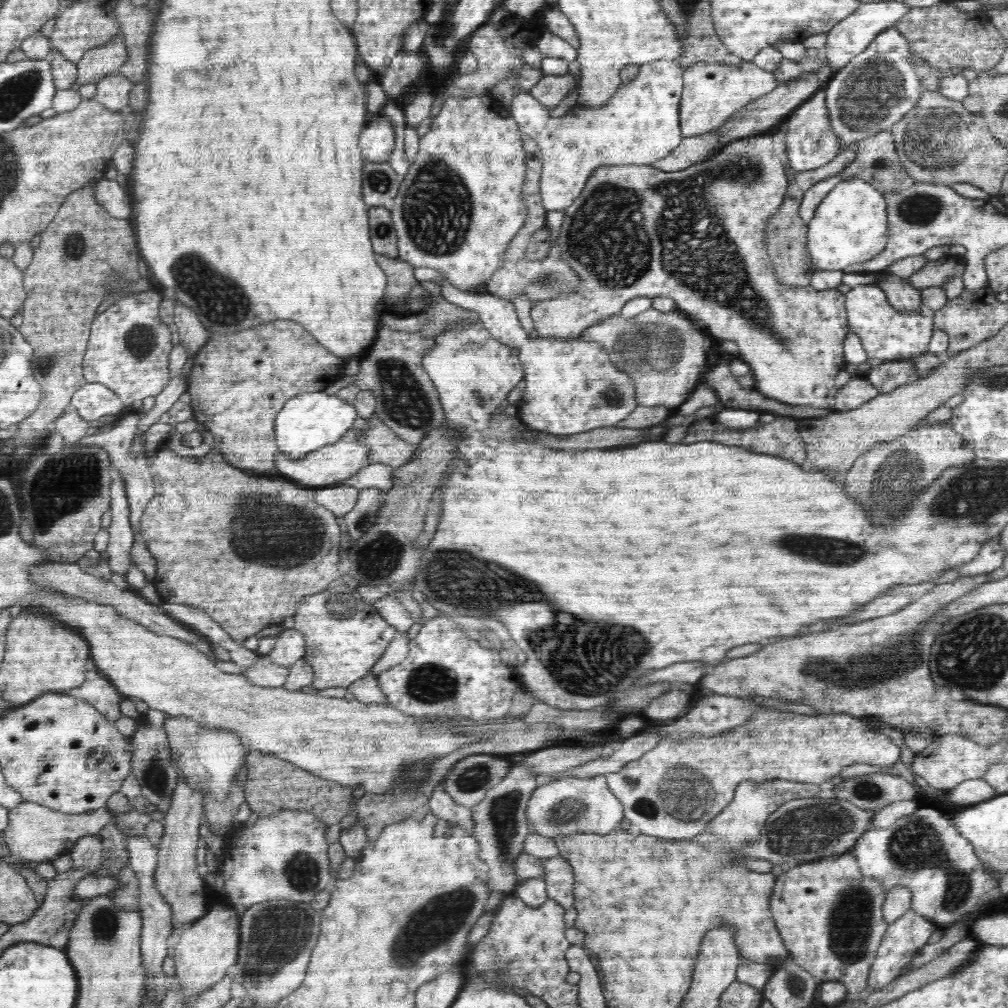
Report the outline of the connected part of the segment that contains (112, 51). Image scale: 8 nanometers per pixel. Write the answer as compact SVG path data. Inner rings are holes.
M115 37L104 46L96 46L76 63L76 80L72 88L80 88L86 82L97 83L99 79L117 72L127 61L127 48L123 37Z

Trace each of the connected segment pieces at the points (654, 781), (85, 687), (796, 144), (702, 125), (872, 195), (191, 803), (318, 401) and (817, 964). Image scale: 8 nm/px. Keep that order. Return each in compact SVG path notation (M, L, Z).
M758 706L752 719L743 726L707 738L686 741L662 739L655 748L632 760L614 773L606 774L607 786L624 807L624 817L630 820L633 831L661 839L686 840L697 837L707 824L734 798L740 782L772 782L786 780L800 785L819 786L841 775L844 768L856 762L872 766L899 764L900 746L885 734L868 728L858 717L848 714L820 714L812 716L790 712L775 712Z
M88 670L82 686L67 690L65 693L71 695L72 698L82 698L89 702L114 724L121 718L120 701L124 697L107 678L96 670Z
M816 91L806 102L803 102L796 110L783 121L785 126L785 152L789 159L791 170L802 172L814 170L828 162L832 162L839 154L841 146L839 138L831 127L828 109L825 105L825 91Z
M744 61L740 66L706 62L692 64L683 74L683 93L679 106L679 123L683 138L718 129L732 117L732 114L768 94L776 85L777 80L773 72L756 66L753 61Z
M846 178L828 192L808 226L808 253L816 270L842 270L886 249L889 231L885 195L862 178Z
M180 776L172 804L165 814L164 832L159 840L157 865L153 874L155 887L171 908L171 925L174 929L202 918L207 912L204 902L204 885L201 870L196 863L197 842L199 838L200 819L204 812L202 800L204 791L196 791L188 787L186 779Z
M310 391L296 395L296 398L290 398L276 414L274 436L279 452L292 460L300 460L312 451L350 437L352 424L356 418L358 418L356 407L344 402L335 394Z
M852 851L818 861L800 863L782 872L774 882L770 908L789 957L805 968L819 981L838 981L846 985L849 998L843 1004L851 1004L864 998L867 978L877 955L888 924L884 922L882 907L886 900L885 888L875 879L861 873Z

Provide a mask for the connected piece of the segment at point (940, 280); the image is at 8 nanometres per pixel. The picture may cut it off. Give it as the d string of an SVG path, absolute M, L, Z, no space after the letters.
M947 254L938 261L928 262L922 270L918 270L918 273L906 277L905 281L921 292L930 286L944 289L944 282L948 278L954 278L954 276L963 278L964 272L965 262L959 261L952 254Z

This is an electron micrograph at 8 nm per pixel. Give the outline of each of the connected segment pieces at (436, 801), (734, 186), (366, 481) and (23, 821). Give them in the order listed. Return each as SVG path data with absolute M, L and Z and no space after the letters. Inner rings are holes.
M438 786L429 800L429 807L432 814L438 818L454 822L464 827L470 835L474 835L474 819L472 808L456 804L454 799L444 791L444 786Z
M748 136L742 139L736 139L722 146L722 151L712 157L712 160L704 160L694 164L681 171L664 172L655 169L652 165L604 165L594 169L590 178L587 180L585 187L582 189L580 196L573 200L573 203L565 209L565 218L561 225L561 232L557 239L562 252L558 250L559 256L566 260L567 264L580 277L580 286L576 293L568 297L549 299L540 303L532 304L531 317L533 325L538 332L538 338L566 338L578 337L579 334L586 330L589 326L595 325L597 322L603 321L605 318L618 314L621 308L634 301L635 299L654 299L657 297L672 298L679 308L679 312L684 312L690 319L698 319L704 322L704 328L708 328L711 334L711 340L718 342L724 340L734 340L738 347L738 354L742 360L746 360L754 372L754 380L756 380L756 388L760 390L760 394L780 400L780 402L788 402L794 406L816 406L816 408L832 408L834 406L834 396L836 396L838 388L834 386L834 377L838 372L844 369L846 361L843 353L843 344L846 335L849 333L848 314L846 313L846 296L839 292L836 288L827 290L815 290L810 285L805 287L794 287L784 285L778 282L774 275L772 260L768 255L767 245L765 242L766 224L768 220L772 220L772 216L776 214L776 210L782 206L789 182L787 173L785 172L786 164L782 164L780 158L774 151L774 142L772 137L768 136ZM686 180L692 180L692 186L682 186ZM658 224L664 224L664 230L654 230L658 228ZM770 326L776 328L782 334L770 334Z
M369 463L364 465L356 474L346 479L342 484L353 486L359 491L366 488L379 488L387 491L392 488L394 467L382 463Z
M24 801L18 806L9 809L8 824L4 831L4 840L8 850L20 859L27 861L54 860L54 856L71 853L76 840L89 834L98 835L98 832L111 822L111 813L105 807L96 809L92 814L64 814L46 806Z

